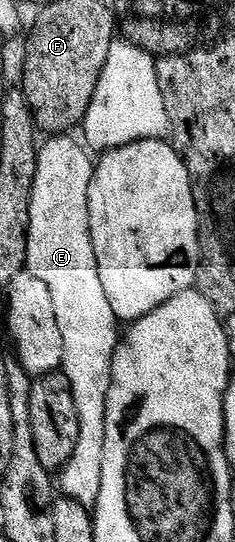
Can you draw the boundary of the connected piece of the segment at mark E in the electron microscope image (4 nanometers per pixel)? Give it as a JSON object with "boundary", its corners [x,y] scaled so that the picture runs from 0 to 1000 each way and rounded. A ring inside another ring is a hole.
{"boundary":[[[217,251],[196,260],[200,264],[166,269],[157,317],[132,349],[106,498],[111,504],[157,509],[157,517],[183,518],[191,531],[209,531],[209,541],[226,546],[226,568],[243,576],[243,598],[260,605],[268,629],[260,683],[302,710],[336,769],[328,827],[311,827],[311,841],[294,841],[294,849],[268,858],[243,882],[243,897],[247,902],[251,897],[268,902],[255,904],[264,917],[306,919],[345,932],[387,937],[400,935],[430,908],[430,856],[447,849],[447,760],[472,707],[472,673],[515,622],[515,596],[489,585],[481,568],[464,568],[447,531],[430,531],[430,509],[396,465],[396,443],[379,421],[379,347],[396,319],[396,292],[387,299],[383,288],[391,286],[349,268],[336,271],[302,251]]]}

